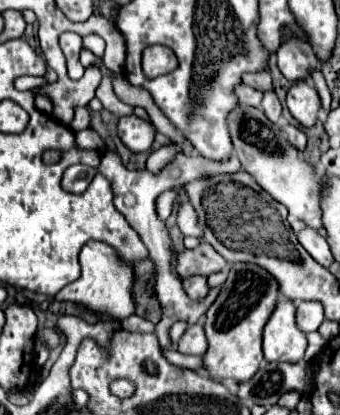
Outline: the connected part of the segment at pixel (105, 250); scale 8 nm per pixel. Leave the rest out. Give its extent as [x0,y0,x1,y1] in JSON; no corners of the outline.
[56,242,134,320]

